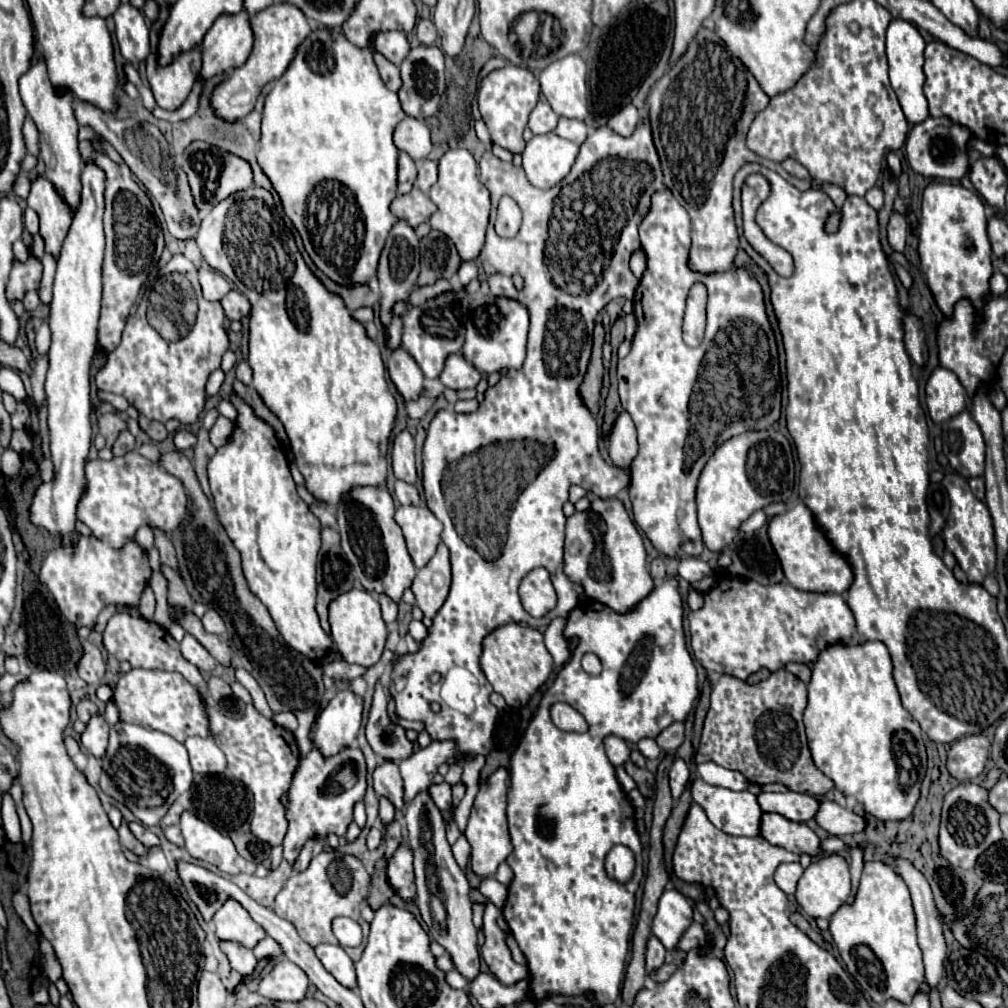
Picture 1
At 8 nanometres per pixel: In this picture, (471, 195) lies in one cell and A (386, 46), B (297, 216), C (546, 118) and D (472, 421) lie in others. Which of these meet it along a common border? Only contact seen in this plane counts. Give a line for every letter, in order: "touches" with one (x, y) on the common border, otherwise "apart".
A: apart
B: apart
C: apart
D: touches (489, 210)

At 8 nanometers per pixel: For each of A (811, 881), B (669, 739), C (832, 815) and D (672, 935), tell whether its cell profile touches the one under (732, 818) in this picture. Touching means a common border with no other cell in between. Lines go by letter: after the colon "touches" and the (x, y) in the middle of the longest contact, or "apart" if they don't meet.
A: apart
B: apart
C: apart
D: apart

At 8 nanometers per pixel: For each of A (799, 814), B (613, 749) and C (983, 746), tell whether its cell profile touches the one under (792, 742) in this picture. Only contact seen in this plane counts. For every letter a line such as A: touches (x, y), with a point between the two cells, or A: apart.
A: touches (803, 793)
B: apart
C: apart

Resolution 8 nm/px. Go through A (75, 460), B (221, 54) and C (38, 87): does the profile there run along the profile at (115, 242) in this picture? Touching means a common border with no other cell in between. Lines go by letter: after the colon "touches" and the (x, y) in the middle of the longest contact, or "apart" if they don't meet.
A: touches (104, 247)
B: apart
C: touches (80, 153)

